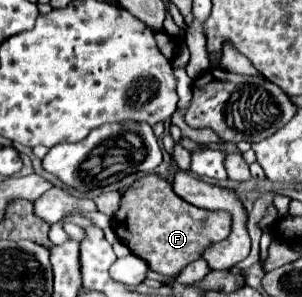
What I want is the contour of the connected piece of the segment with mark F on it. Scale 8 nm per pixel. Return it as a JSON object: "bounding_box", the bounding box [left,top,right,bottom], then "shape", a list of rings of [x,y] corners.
{"bounding_box":[112,175,232,277],"shape":[[[146,175],[134,181],[132,189],[124,193],[120,209],[112,217],[112,229],[118,239],[140,259],[144,259],[152,271],[162,277],[174,277],[188,263],[200,259],[202,251],[230,235],[232,217],[228,211],[208,211],[186,203],[176,197],[172,185],[158,175]]]}

